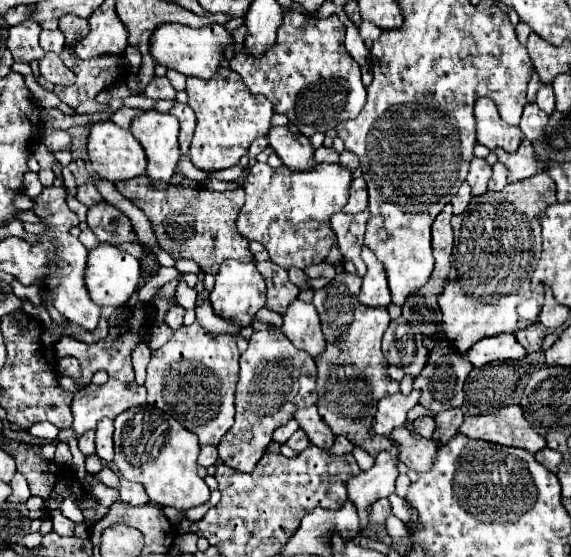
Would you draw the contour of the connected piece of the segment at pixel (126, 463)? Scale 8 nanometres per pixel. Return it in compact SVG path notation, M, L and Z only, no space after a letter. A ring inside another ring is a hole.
M138 405L120 413L114 419L114 427L114 463L124 479L144 485L150 501L160 507L186 511L210 499L208 485L196 473L200 453L198 437L184 429L174 417L152 405Z

